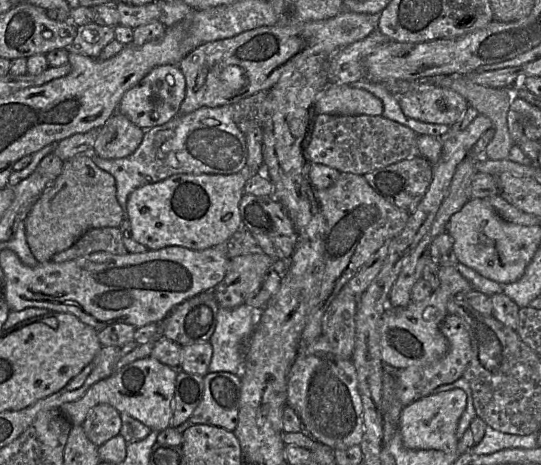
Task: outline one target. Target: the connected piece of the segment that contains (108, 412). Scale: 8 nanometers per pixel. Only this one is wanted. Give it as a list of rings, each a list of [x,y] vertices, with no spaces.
[[[101,404],[90,410],[82,426],[88,439],[100,447],[119,435],[121,425],[120,412],[111,405]]]

